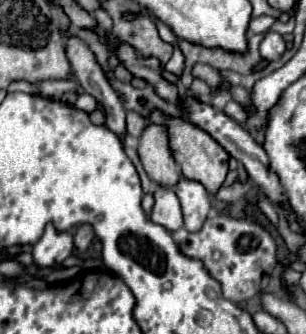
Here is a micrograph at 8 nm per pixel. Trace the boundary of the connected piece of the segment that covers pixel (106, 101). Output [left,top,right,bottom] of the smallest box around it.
[65,37,125,139]

